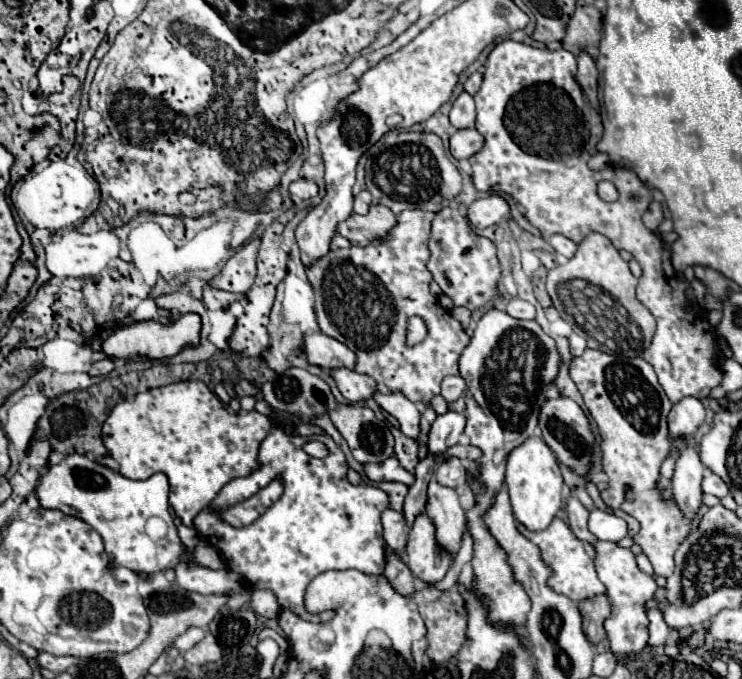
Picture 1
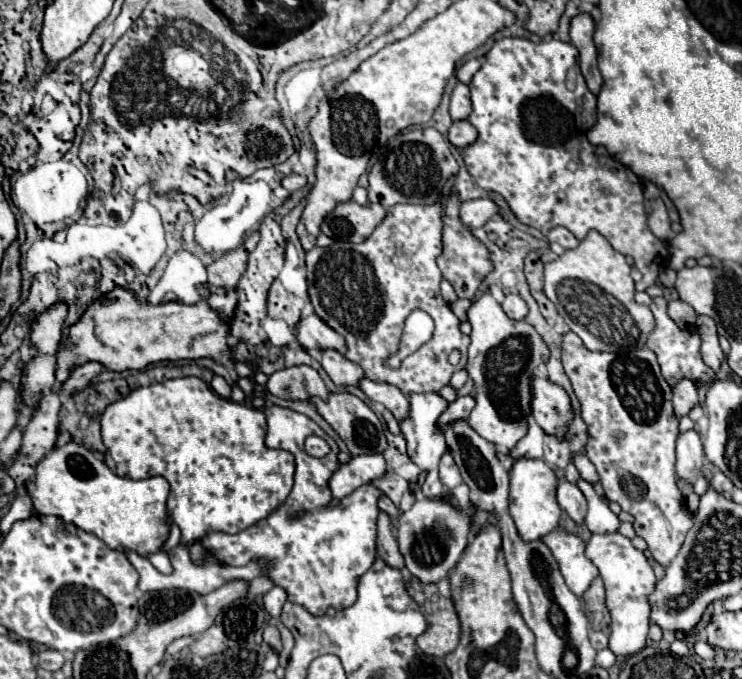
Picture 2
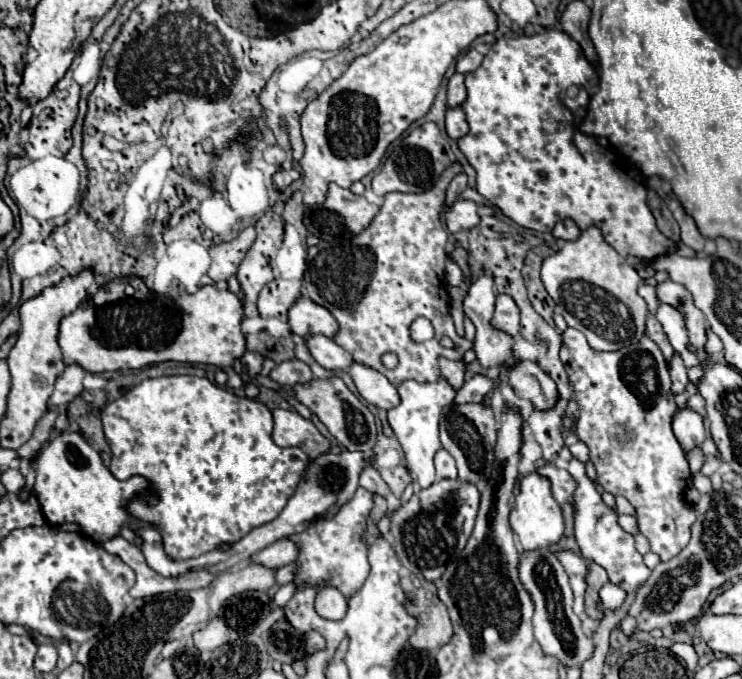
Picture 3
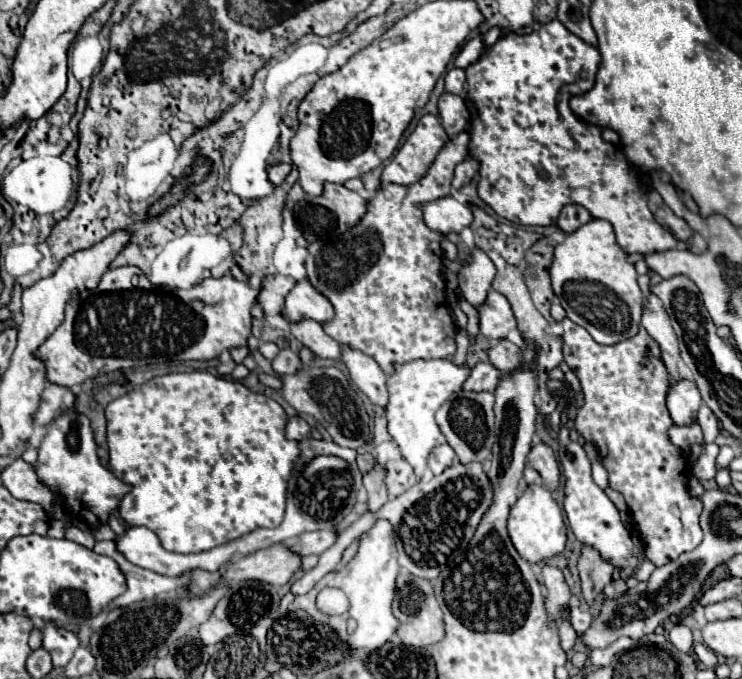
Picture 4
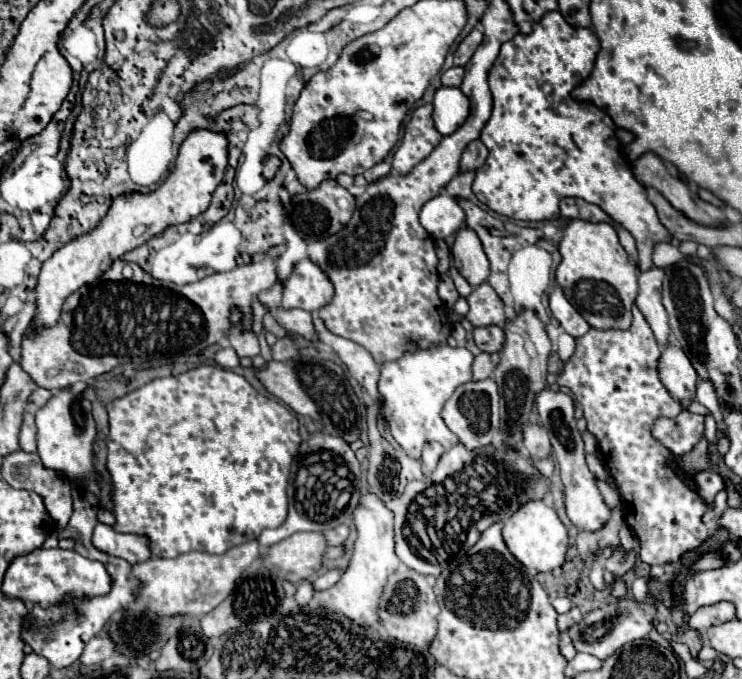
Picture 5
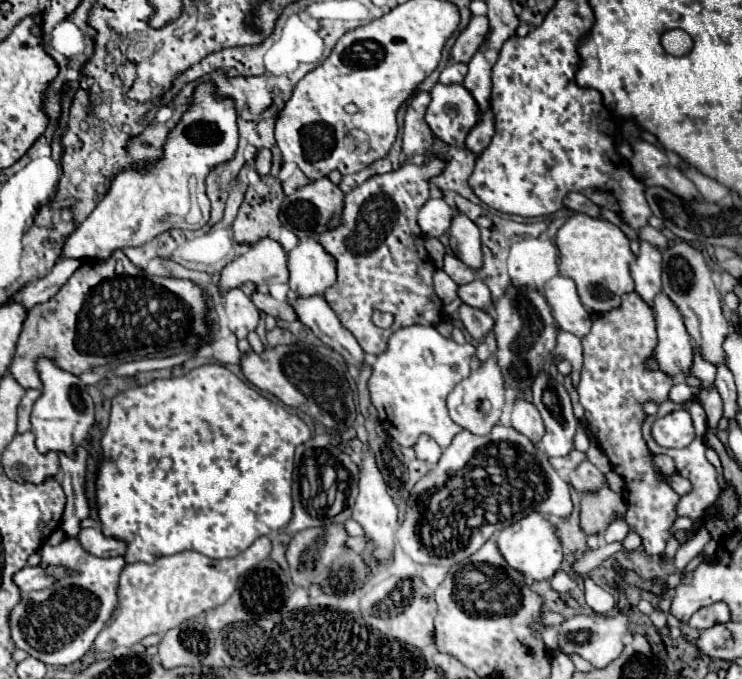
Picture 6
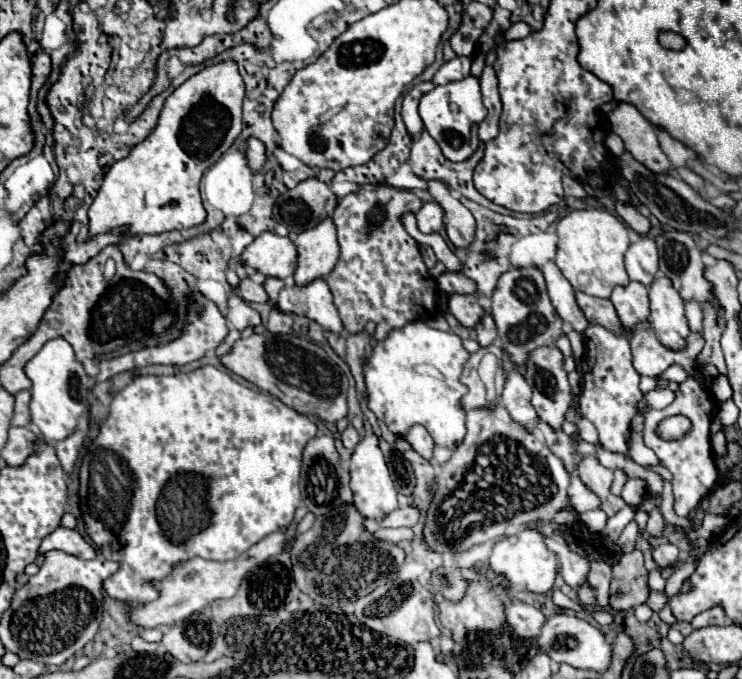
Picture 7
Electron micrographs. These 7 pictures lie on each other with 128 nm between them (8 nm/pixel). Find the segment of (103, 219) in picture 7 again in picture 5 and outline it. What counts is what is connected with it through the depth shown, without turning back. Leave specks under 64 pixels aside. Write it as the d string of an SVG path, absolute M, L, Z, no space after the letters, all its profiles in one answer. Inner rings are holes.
M212 130L192 132L182 142L176 164L158 190L150 194L134 192L128 196L118 196L112 208L108 210L108 216L104 216L104 220L100 222L100 228L94 228L92 232L78 236L76 240L56 250L54 256L44 262L42 272L38 276L38 284L34 288L36 292L36 314L32 318L34 330L40 332L44 328L52 328L60 320L64 300L80 286L98 280L112 266L114 260L142 246L148 238L162 234L168 226L188 222L200 212L204 212L210 204L212 192L222 182L226 162L228 162L226 134Z

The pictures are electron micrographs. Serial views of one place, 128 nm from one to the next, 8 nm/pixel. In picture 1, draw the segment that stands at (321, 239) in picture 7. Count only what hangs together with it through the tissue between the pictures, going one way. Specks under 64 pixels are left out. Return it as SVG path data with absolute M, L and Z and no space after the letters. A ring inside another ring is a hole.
M322 332L304 336L304 352L310 364L316 364L326 370L336 370L336 368L354 370L356 366L356 354L342 342L332 340L330 336L324 336Z

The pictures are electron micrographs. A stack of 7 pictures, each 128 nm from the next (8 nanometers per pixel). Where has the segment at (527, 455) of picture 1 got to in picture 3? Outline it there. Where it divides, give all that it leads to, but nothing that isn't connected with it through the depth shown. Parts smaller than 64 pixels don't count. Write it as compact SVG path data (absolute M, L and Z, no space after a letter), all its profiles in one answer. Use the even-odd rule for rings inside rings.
M532 472L532 474L520 476L518 486L520 486L520 492L516 496L514 508L510 510L510 526L518 536L520 548L528 552L528 550L556 544L564 532L564 522L562 522L562 510L552 496L550 480L546 476L540 476L538 472Z

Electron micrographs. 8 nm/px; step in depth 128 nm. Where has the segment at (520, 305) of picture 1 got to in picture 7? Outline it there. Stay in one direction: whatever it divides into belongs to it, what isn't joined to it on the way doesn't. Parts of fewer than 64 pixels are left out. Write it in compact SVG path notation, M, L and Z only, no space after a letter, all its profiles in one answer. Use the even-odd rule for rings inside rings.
M444 272L438 276L438 286L448 294L476 294L476 282L460 272Z

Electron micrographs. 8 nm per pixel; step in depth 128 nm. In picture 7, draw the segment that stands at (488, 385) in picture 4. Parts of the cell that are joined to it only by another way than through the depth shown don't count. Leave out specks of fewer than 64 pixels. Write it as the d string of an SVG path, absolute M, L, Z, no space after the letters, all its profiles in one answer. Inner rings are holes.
M486 314L484 320L480 320L480 324L476 326L476 334L478 334L480 348L488 348L490 344L496 342L498 332L496 332L496 326L494 326L494 320L492 320L490 314Z

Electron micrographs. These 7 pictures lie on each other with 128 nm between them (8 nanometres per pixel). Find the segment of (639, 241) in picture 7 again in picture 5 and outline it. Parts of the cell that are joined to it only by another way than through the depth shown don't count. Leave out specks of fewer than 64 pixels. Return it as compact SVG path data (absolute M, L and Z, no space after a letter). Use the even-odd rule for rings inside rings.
M652 268L648 272L640 272L638 276L638 298L636 298L636 306L638 310L644 314L646 322L650 324L658 346L668 346L670 340L670 326L668 326L668 316L666 310L662 306L662 278L664 272L660 268Z

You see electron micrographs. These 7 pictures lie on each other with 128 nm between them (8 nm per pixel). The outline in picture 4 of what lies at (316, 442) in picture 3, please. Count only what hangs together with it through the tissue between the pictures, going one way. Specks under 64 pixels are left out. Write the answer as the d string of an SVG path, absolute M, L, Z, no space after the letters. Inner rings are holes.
M288 416L284 436L286 436L288 440L296 440L296 442L306 440L306 438L310 438L310 426L308 426L308 422L306 422L304 418L300 418L300 416Z

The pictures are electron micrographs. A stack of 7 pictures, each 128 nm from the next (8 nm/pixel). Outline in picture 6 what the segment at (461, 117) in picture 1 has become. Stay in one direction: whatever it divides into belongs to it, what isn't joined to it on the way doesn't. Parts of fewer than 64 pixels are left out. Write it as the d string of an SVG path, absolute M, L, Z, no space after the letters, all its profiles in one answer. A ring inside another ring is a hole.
M450 64L440 72L440 84L462 84L466 70L468 70L466 64Z

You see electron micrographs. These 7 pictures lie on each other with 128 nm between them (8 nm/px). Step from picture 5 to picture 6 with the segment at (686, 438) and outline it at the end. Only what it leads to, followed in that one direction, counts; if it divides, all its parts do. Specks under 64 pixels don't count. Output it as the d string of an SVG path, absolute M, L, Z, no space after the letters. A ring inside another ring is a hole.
M664 402L664 404L658 406L658 412L656 412L654 416L648 416L648 418L646 418L646 422L644 422L644 426L642 426L644 440L646 440L648 448L650 448L654 454L668 454L668 456L672 456L674 462L676 462L678 474L682 474L684 478L688 478L688 480L692 482L692 486L694 486L692 492L686 494L686 496L682 496L682 500L680 500L680 504L678 504L678 516L688 516L688 518L694 518L694 520L702 518L702 516L706 514L706 510L708 510L708 508L718 500L718 496L720 496L720 486L718 486L718 474L716 474L716 468L714 468L714 466L706 460L706 456L704 456L704 450L706 450L706 446L704 446L704 434L706 434L706 430L708 430L708 426L706 426L706 414L704 414L704 408L702 408L698 402L686 402L686 404ZM680 408L684 408L684 410L690 412L692 422L694 422L696 436L694 436L694 440L692 440L686 448L682 448L682 450L660 448L660 446L654 442L652 434L650 434L652 424L654 424L658 418L662 418L662 416L666 416L666 414L670 414L670 412L674 412L674 410L680 410Z

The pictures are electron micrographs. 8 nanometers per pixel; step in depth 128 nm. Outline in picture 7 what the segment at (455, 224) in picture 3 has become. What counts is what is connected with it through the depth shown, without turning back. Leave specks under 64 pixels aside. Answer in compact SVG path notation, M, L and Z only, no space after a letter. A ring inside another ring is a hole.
M430 200L430 202L424 202L424 206L416 214L416 218L418 218L418 230L420 232L424 232L424 234L438 232L444 224L444 210L438 202Z

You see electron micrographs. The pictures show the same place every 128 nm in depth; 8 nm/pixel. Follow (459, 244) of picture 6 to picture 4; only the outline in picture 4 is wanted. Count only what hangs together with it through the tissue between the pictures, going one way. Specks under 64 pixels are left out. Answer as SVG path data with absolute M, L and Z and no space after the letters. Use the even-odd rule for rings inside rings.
M478 248L472 250L472 260L460 270L460 290L462 296L474 306L480 308L488 296L488 290L492 288L492 280L496 276L496 268L492 260L480 252Z

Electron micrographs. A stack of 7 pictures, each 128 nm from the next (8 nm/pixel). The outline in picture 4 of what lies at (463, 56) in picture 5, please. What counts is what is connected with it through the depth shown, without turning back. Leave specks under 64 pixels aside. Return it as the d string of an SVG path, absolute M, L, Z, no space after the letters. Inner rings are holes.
M476 36L476 38L472 38L472 40L470 40L462 50L460 50L460 54L456 56L454 64L456 64L458 68L468 68L470 64L474 64L474 62L482 56L482 52L484 52L482 38Z

